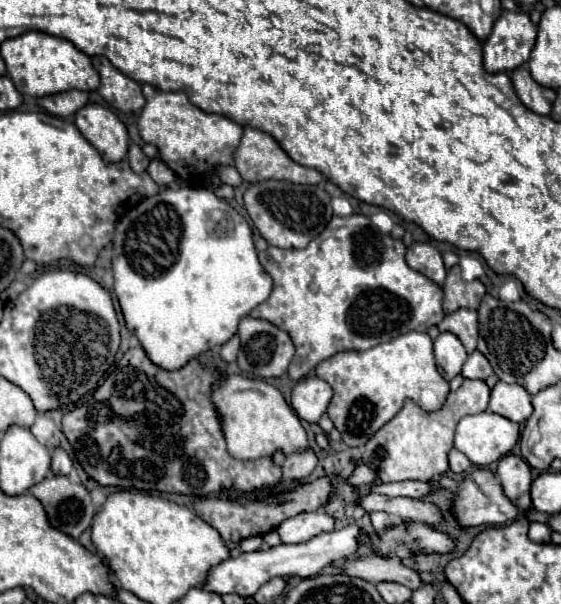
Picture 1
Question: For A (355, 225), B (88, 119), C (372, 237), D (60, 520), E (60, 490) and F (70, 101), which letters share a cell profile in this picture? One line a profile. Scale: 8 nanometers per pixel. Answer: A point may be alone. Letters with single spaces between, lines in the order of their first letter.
A C
B
D E
F

